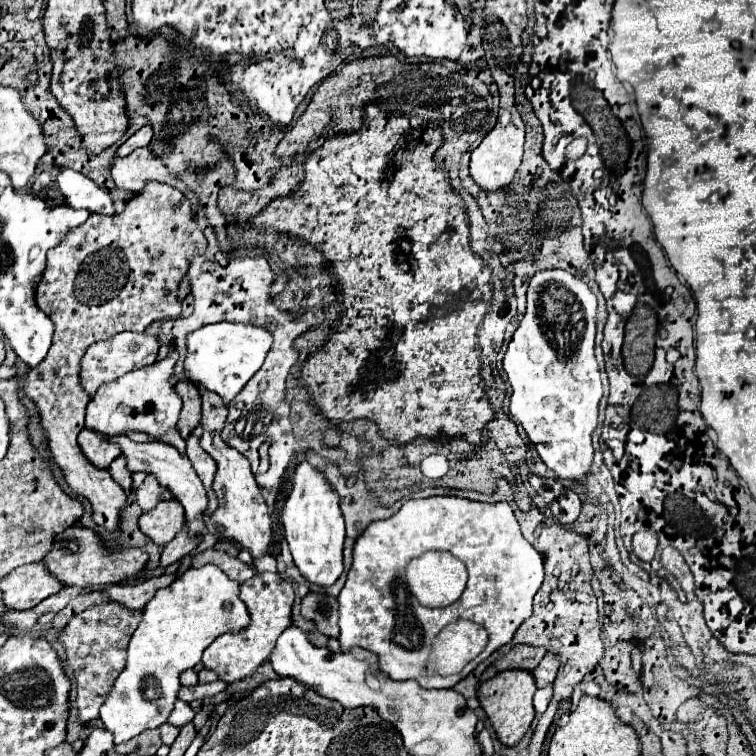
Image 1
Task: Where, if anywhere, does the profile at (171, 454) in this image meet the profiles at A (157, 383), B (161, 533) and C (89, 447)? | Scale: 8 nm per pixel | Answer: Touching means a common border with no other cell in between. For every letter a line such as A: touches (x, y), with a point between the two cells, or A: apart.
A: touches (169, 444)
B: touches (183, 508)
C: touches (117, 444)

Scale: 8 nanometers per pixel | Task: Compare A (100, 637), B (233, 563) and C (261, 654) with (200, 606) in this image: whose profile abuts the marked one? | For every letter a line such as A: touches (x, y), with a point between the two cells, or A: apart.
A: touches (125, 664)
B: touches (219, 568)
C: touches (232, 632)

